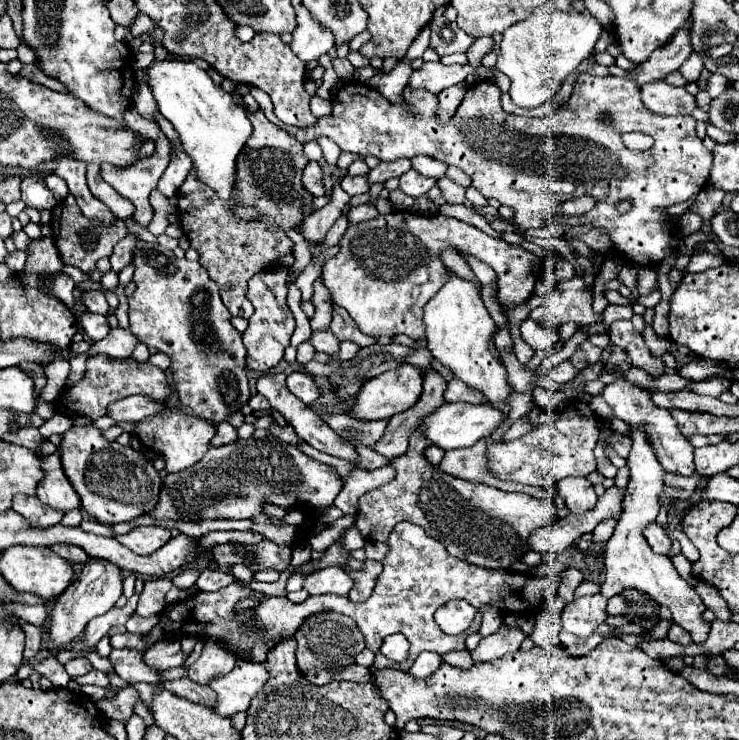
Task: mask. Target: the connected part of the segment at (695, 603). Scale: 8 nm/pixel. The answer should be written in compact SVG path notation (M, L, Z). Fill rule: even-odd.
M632 430L632 452L628 456L630 466L630 482L628 482L628 496L624 500L624 512L620 522L616 524L616 530L612 538L606 542L604 552L604 564L606 564L606 582L602 584L600 594L604 598L612 598L620 594L624 588L634 588L644 594L648 594L652 600L656 600L660 606L666 606L672 612L672 620L688 630L692 634L692 644L702 644L708 638L710 622L702 618L702 612L706 610L702 598L696 594L696 590L680 578L676 568L672 566L670 558L654 554L648 546L646 538L642 536L642 530L656 520L660 504L658 494L664 488L664 476L666 470L660 466L660 462L654 456L654 450L650 442L646 440L646 434L642 430Z

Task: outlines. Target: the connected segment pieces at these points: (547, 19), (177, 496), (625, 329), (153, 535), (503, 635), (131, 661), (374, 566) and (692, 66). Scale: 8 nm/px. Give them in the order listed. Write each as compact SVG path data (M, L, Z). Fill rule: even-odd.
M552 2L538 6L528 18L506 28L502 32L502 54L496 68L512 80L512 102L522 108L538 108L546 104L560 90L564 78L572 74L584 58L588 58L600 34L602 26L588 10L558 10Z
M274 436L262 440L236 440L228 446L210 448L194 466L168 474L162 484L160 502L152 510L156 518L204 520L204 518L252 518L262 514L262 504L272 502L280 508L314 506L328 508L342 490L340 474L298 448Z
M628 320L614 322L610 326L610 342L622 348L632 358L632 366L650 372L654 378L664 374L664 362L650 354L650 350L644 344L644 338L634 330L632 322Z
M140 526L140 528L134 528L132 532L116 534L114 538L120 544L124 544L126 548L130 548L132 552L136 552L140 556L148 556L148 554L156 552L160 546L164 546L164 542L168 542L172 538L172 534L168 528Z
M500 626L500 630L492 636L486 636L480 640L480 644L476 646L476 650L472 650L472 660L474 662L490 662L490 660L498 660L504 654L516 652L520 650L522 640L526 638L526 634L520 628L510 628L510 626Z
M112 650L110 660L116 668L116 674L124 678L126 682L148 682L148 684L158 684L160 680L160 670L148 666L144 662L144 652L142 650Z
M366 560L362 570L352 570L350 578L354 578L354 588L350 590L350 600L352 602L364 602L370 594L372 588L378 580L378 574L381 574L383 565L374 560Z
M692 52L690 58L680 66L680 72L688 82L696 82L696 78L700 78L702 70L704 70L704 64L696 52Z

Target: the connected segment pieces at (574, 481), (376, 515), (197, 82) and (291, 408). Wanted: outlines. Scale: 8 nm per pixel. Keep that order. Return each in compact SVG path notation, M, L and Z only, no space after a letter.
M564 478L558 482L558 492L572 514L582 514L596 506L596 492L588 478Z
M410 436L408 452L394 458L396 478L360 496L356 528L364 540L386 542L388 534L402 520L418 524L428 536L440 540L446 550L486 570L508 570L530 550L530 532L558 520L554 498L534 498L520 492L502 492L486 484L474 484L436 470L424 460L420 436Z
M154 62L148 68L148 74L158 108L178 132L182 148L190 156L196 170L196 178L208 184L208 188L212 188L220 200L234 200L236 160L244 148L244 142L252 134L252 124L246 116L244 104L234 100L234 92L226 92L222 86L214 84L212 78L194 62Z
M264 374L264 376L258 380L258 386L256 386L256 388L258 388L258 392L260 392L262 396L268 398L272 410L280 412L280 414L286 418L286 422L294 426L296 434L298 434L300 438L304 438L310 446L314 446L316 450L326 452L326 454L330 454L330 456L342 458L342 460L350 462L354 468L358 468L358 458L360 458L360 456L358 456L356 448L354 448L354 446L344 446L344 442L340 442L340 436L338 436L324 420L320 420L304 402L300 402L296 396L290 394L290 390L288 390L288 386L286 386L286 374Z

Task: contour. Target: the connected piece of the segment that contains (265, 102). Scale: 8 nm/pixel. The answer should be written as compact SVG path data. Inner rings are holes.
M250 88L250 94L254 96L254 100L258 102L258 106L260 106L260 110L262 110L264 114L274 114L272 100L270 100L270 96L268 96L264 90L260 90L260 88Z

